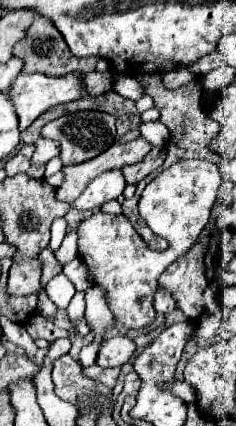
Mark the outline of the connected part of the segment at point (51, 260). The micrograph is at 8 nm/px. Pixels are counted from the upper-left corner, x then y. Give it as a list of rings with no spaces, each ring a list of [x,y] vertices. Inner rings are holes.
[[[50,248],[44,250],[44,252],[40,254],[40,258],[44,260],[44,278],[46,278],[46,282],[48,282],[52,276],[56,276],[58,272],[62,272],[62,266],[58,264],[58,260],[54,258],[54,254],[52,254]]]

